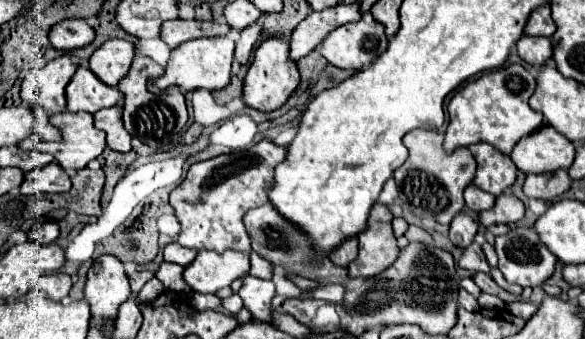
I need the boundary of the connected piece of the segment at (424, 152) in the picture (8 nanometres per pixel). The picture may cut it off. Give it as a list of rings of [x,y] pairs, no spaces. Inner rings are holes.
[[[412,130],[404,136],[410,150],[408,160],[394,172],[400,192],[400,202],[420,218],[434,218],[440,224],[450,224],[452,218],[464,208],[462,192],[474,180],[476,160],[468,148],[458,148],[452,154],[442,150],[444,134],[438,130]]]

